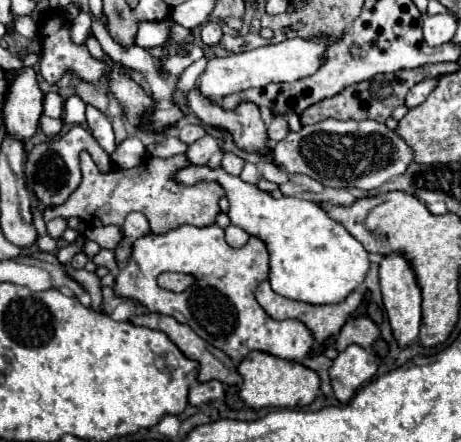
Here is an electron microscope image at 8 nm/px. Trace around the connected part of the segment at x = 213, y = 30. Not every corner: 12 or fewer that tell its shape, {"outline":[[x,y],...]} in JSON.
{"outline":[[205,22],[201,40],[217,44],[223,32],[217,22]]}

